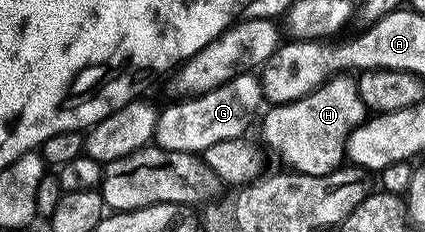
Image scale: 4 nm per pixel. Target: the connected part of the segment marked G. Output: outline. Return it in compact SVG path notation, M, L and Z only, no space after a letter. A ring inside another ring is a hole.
M250 71L240 73L212 91L175 100L175 105L168 106L164 111L162 109L157 114L153 144L168 151L205 154L206 149L212 147L212 143L243 136L258 104L263 104L263 101L259 78Z

